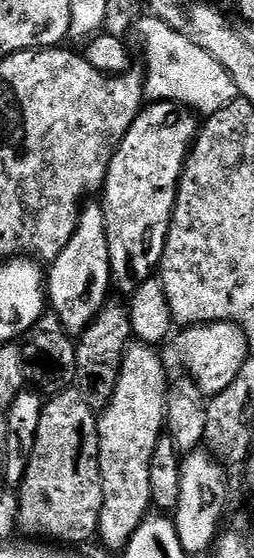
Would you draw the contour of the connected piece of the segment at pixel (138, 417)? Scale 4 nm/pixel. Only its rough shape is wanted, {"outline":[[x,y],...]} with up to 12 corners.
{"outline":[[132,344],[98,415],[100,531],[129,536],[152,509],[169,371]]}

